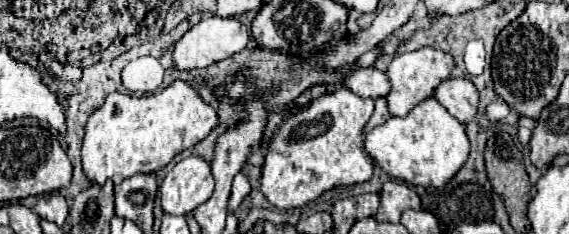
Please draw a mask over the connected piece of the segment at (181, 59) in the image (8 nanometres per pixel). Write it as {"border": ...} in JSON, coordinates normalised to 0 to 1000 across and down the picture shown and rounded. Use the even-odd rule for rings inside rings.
{"border":[[[369,68],[369,77],[355,77],[348,103],[341,103],[306,197],[306,274],[316,299],[337,299],[337,291],[362,291],[376,265],[397,256],[408,231],[422,222],[432,205],[439,154],[436,154],[436,120],[415,85],[415,77],[387,77],[387,68]]]}

